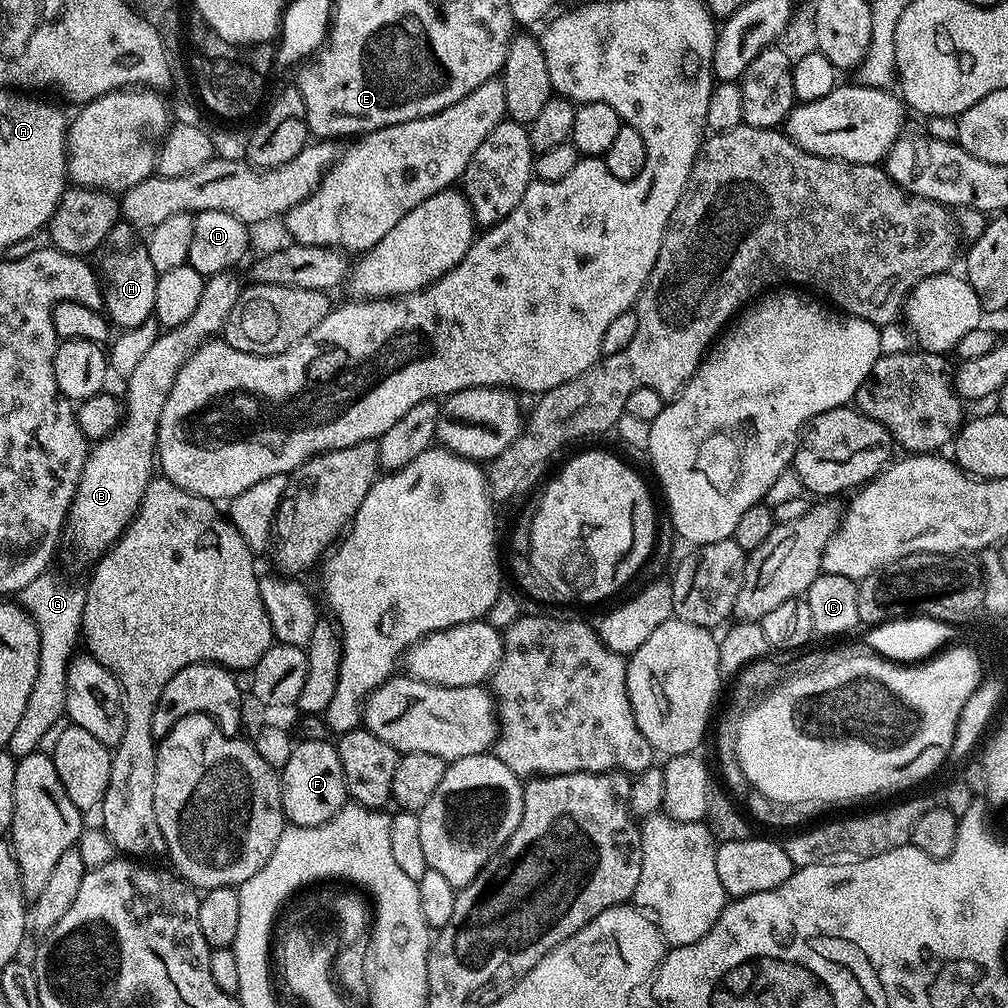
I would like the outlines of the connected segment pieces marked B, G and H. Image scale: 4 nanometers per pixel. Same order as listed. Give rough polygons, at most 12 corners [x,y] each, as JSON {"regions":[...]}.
{"regions":[[[207,277],[182,326],[126,377],[120,426],[89,451],[63,543],[99,560],[154,479],[156,423],[181,366],[242,291]],[[49,570],[18,594],[40,631],[34,690],[6,749],[65,715],[86,588]],[[123,222],[106,241],[103,311],[117,329],[153,317],[148,245]]]}

